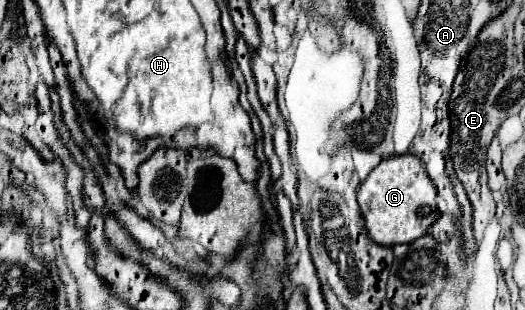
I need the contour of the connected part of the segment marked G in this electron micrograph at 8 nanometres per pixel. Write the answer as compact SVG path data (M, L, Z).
M411 154L381 160L381 164L371 170L371 174L357 192L357 200L369 236L383 246L411 244L423 234L427 234L427 230L439 218L435 196L435 186L427 176L425 166L419 158Z

